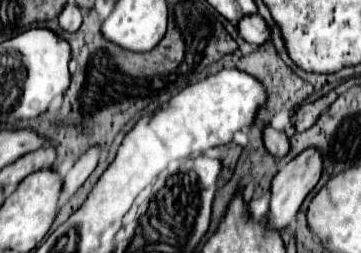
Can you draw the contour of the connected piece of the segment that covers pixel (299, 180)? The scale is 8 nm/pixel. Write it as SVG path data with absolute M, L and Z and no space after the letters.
M305 150L297 158L293 158L285 168L281 168L271 182L271 202L269 202L269 212L267 212L267 228L273 232L281 232L283 228L287 228L297 218L297 212L299 212L303 200L315 188L319 178L321 178L319 150Z

